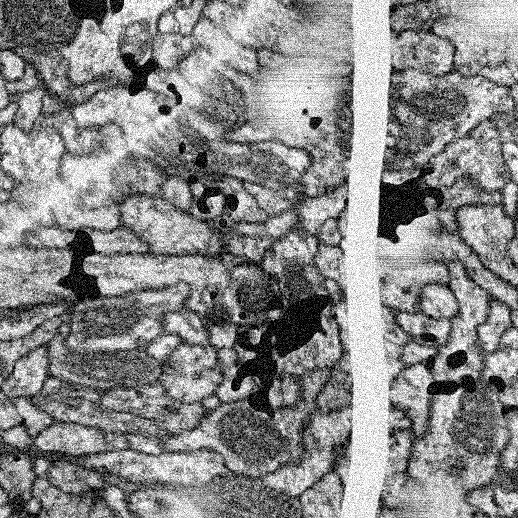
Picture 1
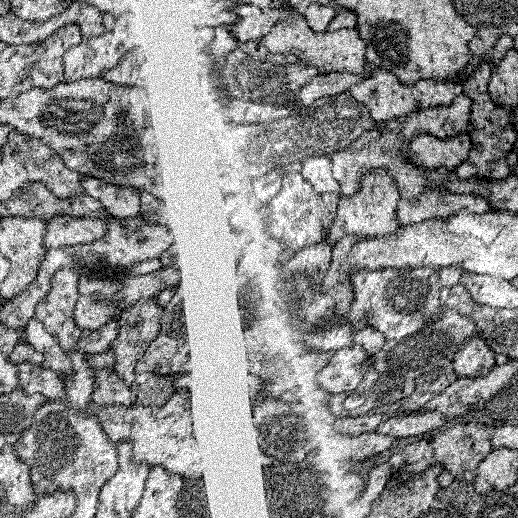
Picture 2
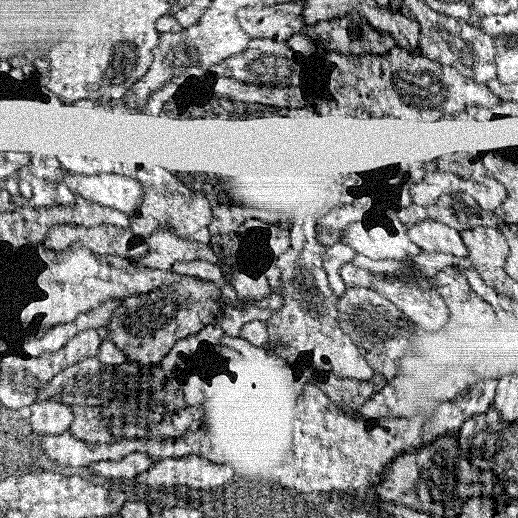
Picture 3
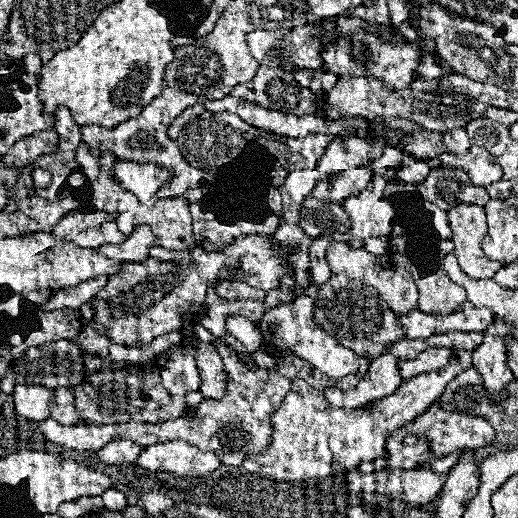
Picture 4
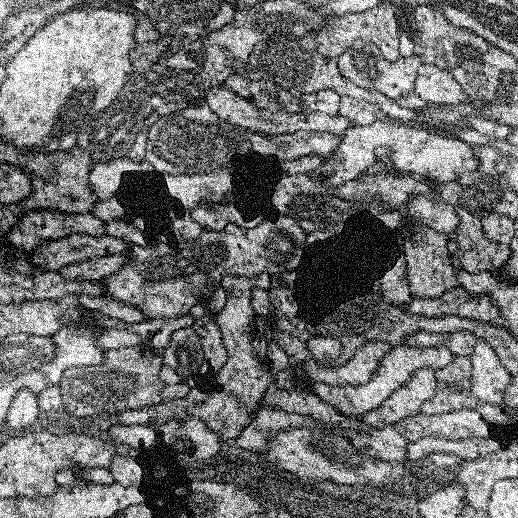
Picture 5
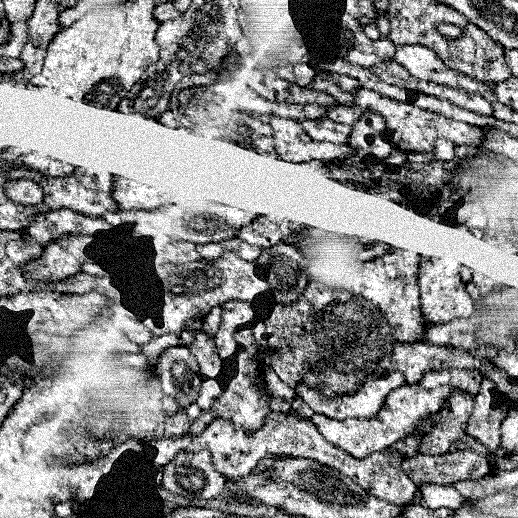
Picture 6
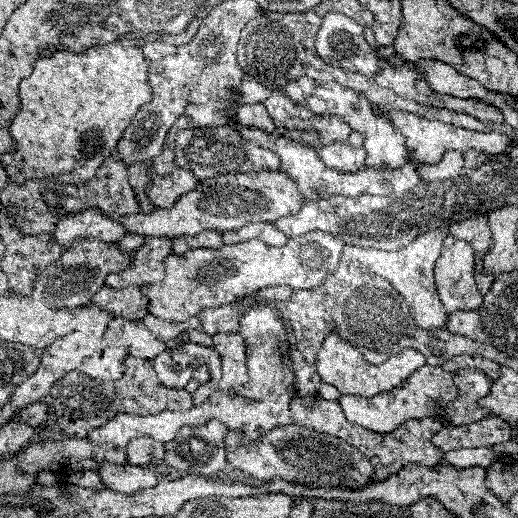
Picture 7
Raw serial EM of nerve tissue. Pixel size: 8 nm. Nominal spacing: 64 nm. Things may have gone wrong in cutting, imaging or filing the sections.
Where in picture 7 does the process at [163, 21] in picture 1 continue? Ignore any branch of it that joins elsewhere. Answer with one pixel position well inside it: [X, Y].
[153, 50]

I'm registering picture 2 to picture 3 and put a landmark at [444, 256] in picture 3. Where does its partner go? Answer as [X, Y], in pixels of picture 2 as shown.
[65, 250]

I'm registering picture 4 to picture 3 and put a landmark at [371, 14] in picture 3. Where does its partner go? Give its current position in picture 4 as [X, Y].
[381, 36]

